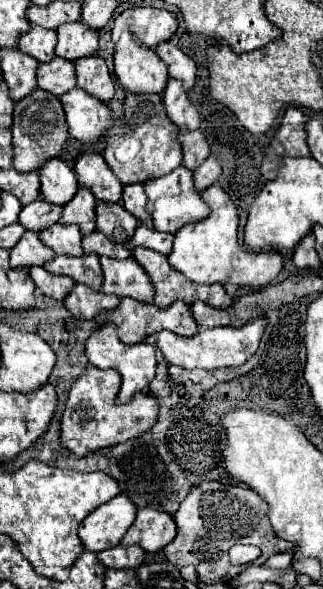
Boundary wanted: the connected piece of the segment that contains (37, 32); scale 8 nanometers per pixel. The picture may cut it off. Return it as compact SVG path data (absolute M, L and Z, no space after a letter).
M31 25L31 29L19 39L19 51L35 57L37 61L51 61L55 57L55 43L57 33L53 29Z

